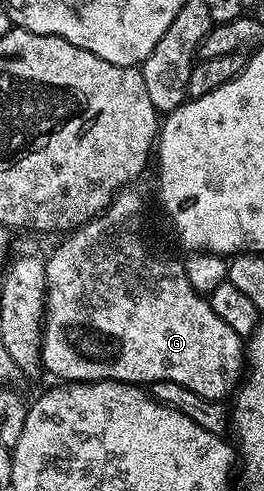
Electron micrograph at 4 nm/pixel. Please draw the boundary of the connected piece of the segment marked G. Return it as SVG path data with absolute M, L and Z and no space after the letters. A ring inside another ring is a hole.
M123 189L115 195L113 201L107 205L106 210L101 215L97 215L94 219L89 219L82 227L77 227L76 230L69 232L58 243L58 248L46 259L46 309L42 321L42 367L45 370L50 370L55 375L55 380L58 381L93 381L96 379L115 379L118 383L133 383L135 385L149 385L156 381L176 381L176 385L184 385L184 389L192 389L192 393L196 393L205 399L225 400L237 388L240 380L244 375L244 339L243 336L236 334L229 325L224 325L224 321L220 321L220 317L216 317L216 313L212 313L212 305L207 296L200 294L196 289L192 289L192 285L188 281L188 273L184 273L184 265L182 259L176 257L173 259L170 255L161 255L158 251L153 251L146 244L146 235L142 232L142 214L146 211L146 199L140 192L135 189Z

